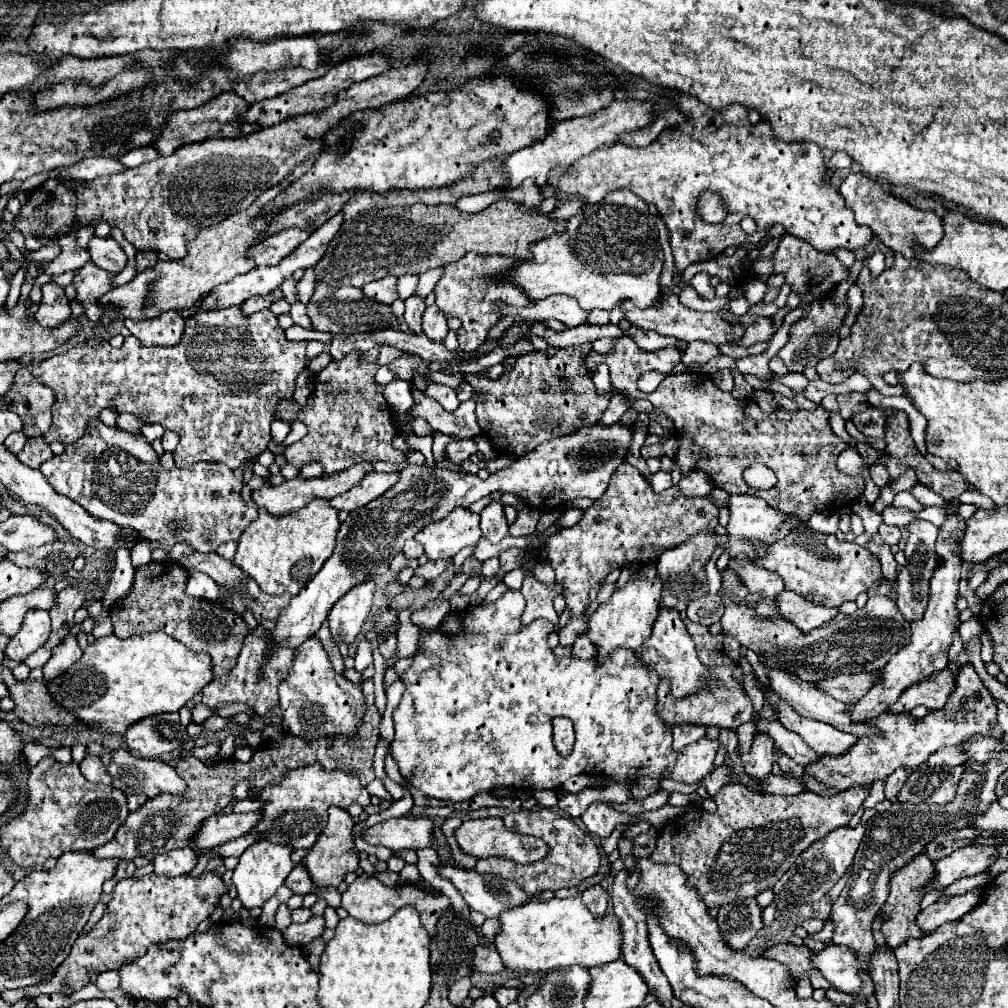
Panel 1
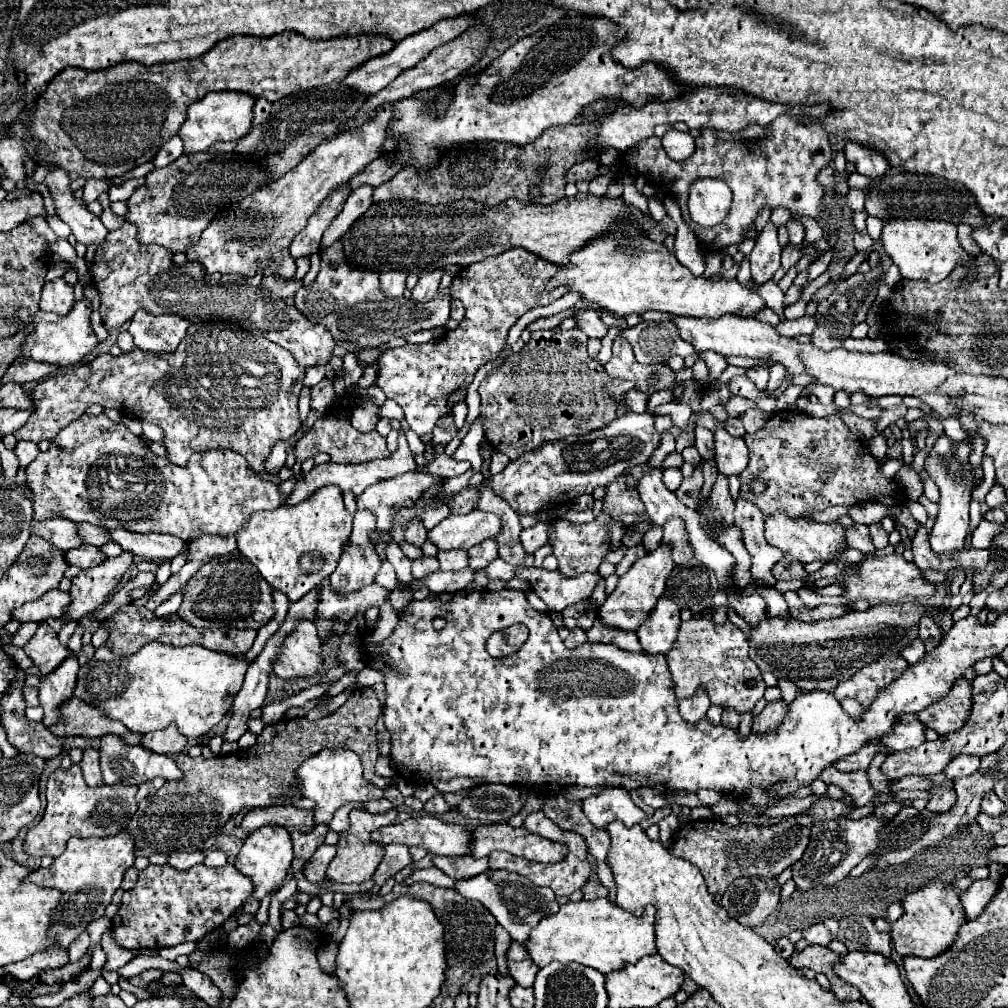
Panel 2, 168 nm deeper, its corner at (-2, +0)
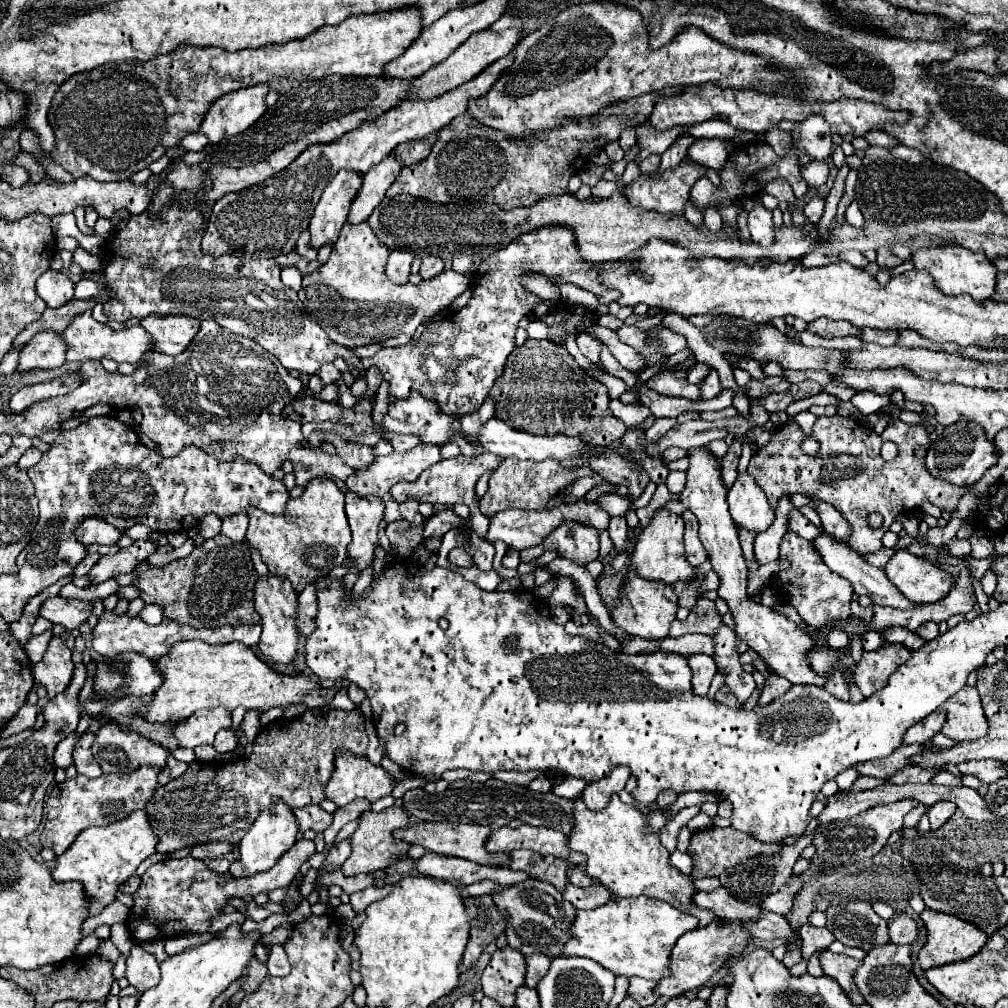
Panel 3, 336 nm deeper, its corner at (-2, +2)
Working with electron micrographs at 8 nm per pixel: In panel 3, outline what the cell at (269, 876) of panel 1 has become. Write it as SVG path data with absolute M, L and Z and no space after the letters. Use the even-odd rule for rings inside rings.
M276 799L276 807L260 811L258 819L240 841L240 857L230 865L230 873L234 877L250 877L260 871L272 869L278 863L278 859L296 843L296 835L298 835L298 825L292 815L292 809L288 809L280 799Z

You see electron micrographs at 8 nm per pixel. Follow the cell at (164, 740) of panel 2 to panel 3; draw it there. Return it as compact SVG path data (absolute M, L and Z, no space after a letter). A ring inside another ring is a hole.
M216 707L216 709L204 709L204 711L196 711L192 717L176 723L172 727L172 735L178 739L180 747L198 747L202 743L212 745L216 733L220 729L226 729L232 725L230 719L230 711L224 707Z

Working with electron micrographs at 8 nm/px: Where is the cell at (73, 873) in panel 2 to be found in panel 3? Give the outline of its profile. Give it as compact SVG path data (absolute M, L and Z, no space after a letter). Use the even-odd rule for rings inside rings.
M144 811L130 813L124 821L106 825L106 827L88 827L84 829L76 841L56 859L56 867L52 871L54 881L76 879L84 887L84 895L88 899L90 917L98 915L106 905L116 899L118 887L136 873L136 867L154 853L156 835L150 829L148 817Z

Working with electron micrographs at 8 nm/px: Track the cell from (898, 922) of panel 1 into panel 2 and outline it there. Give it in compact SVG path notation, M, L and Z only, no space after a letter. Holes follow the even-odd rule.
M930 883L928 887L916 891L912 895L906 895L902 899L902 907L906 913L892 925L892 939L896 945L896 953L900 953L904 957L912 955L912 957L932 959L932 957L948 951L952 947L952 943L956 941L960 925L964 925L968 921L954 887L942 885L942 883Z

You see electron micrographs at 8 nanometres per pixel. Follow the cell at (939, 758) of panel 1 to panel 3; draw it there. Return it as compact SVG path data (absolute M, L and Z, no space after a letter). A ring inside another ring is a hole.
M980 759L980 761L964 761L958 765L962 775L974 775L984 783L994 783L1000 777L1006 777L1006 771L1002 769L1000 761L992 761L992 759Z

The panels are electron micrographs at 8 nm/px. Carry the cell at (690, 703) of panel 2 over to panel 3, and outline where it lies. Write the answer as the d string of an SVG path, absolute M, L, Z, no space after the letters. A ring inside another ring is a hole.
M690 655L688 665L692 669L692 691L696 695L706 695L712 683L712 677L716 675L714 659L708 655Z

